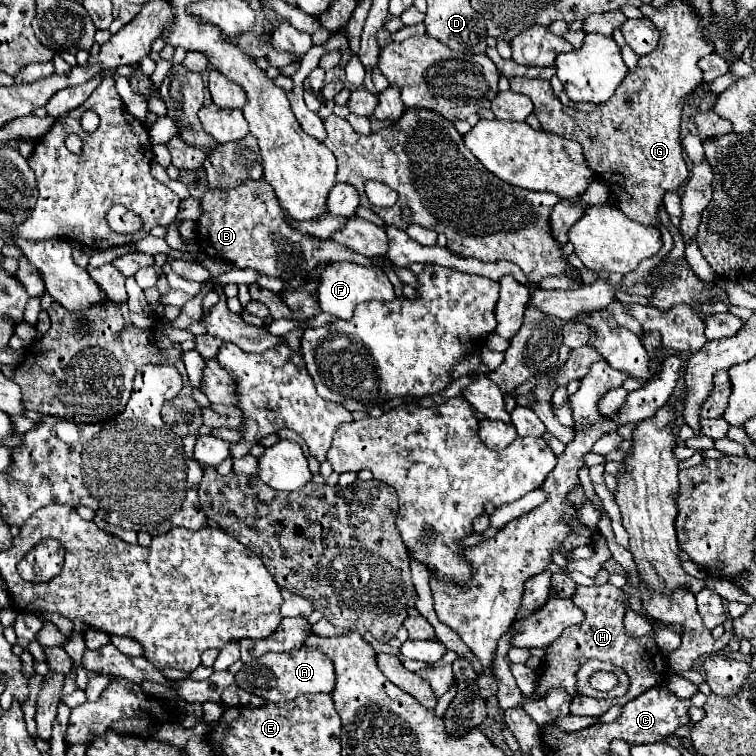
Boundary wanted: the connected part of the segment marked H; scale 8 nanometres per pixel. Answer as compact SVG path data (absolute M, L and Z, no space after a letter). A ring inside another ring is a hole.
M606 583L606 585L592 585L592 587L576 587L572 601L580 605L584 611L584 621L580 625L572 625L570 629L564 629L562 635L544 647L546 657L538 673L538 695L544 697L550 689L562 687L566 693L572 697L570 703L570 713L572 715L590 715L590 717L600 717L602 713L608 711L612 705L624 705L626 701L642 695L646 689L652 689L654 685L662 683L666 679L666 659L656 645L654 631L650 631L644 637L630 637L624 629L624 613L626 613L626 597L624 591ZM588 659L600 659L600 661L610 661L618 667L622 667L630 675L630 689L624 697L618 699L592 699L586 695L580 695L576 689L576 671L578 667L588 661Z

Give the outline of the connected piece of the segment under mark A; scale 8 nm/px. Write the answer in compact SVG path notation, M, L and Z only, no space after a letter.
M300 647L290 653L266 653L260 659L244 663L238 671L238 685L258 697L264 697L272 703L294 701L294 697L304 693L332 693L334 689L334 667L330 657L318 649Z

